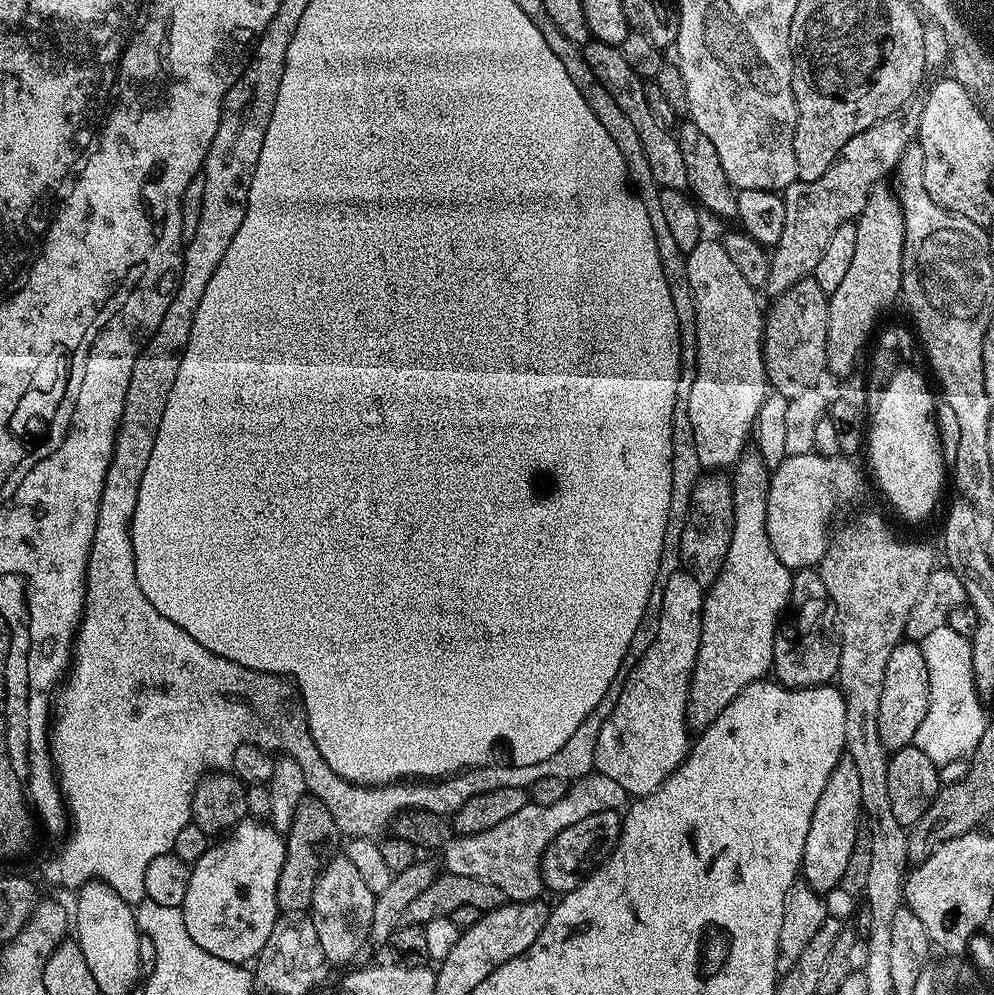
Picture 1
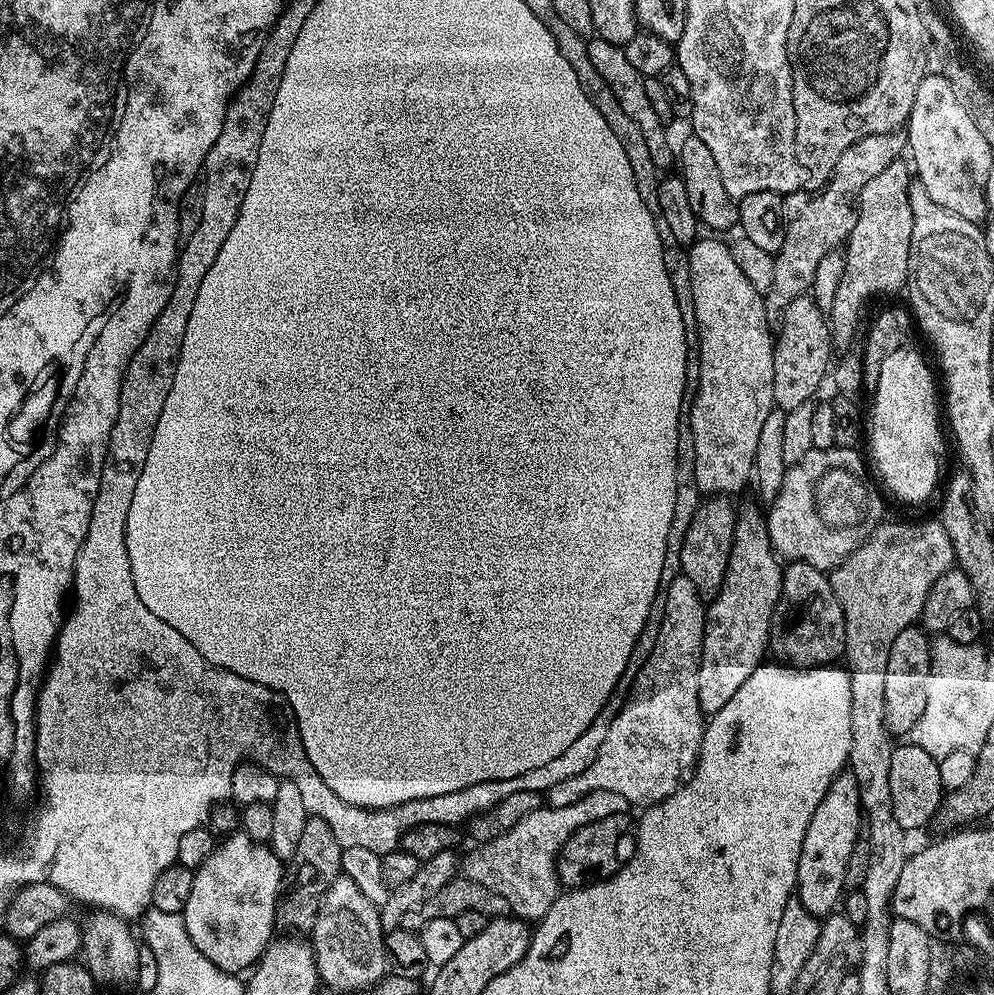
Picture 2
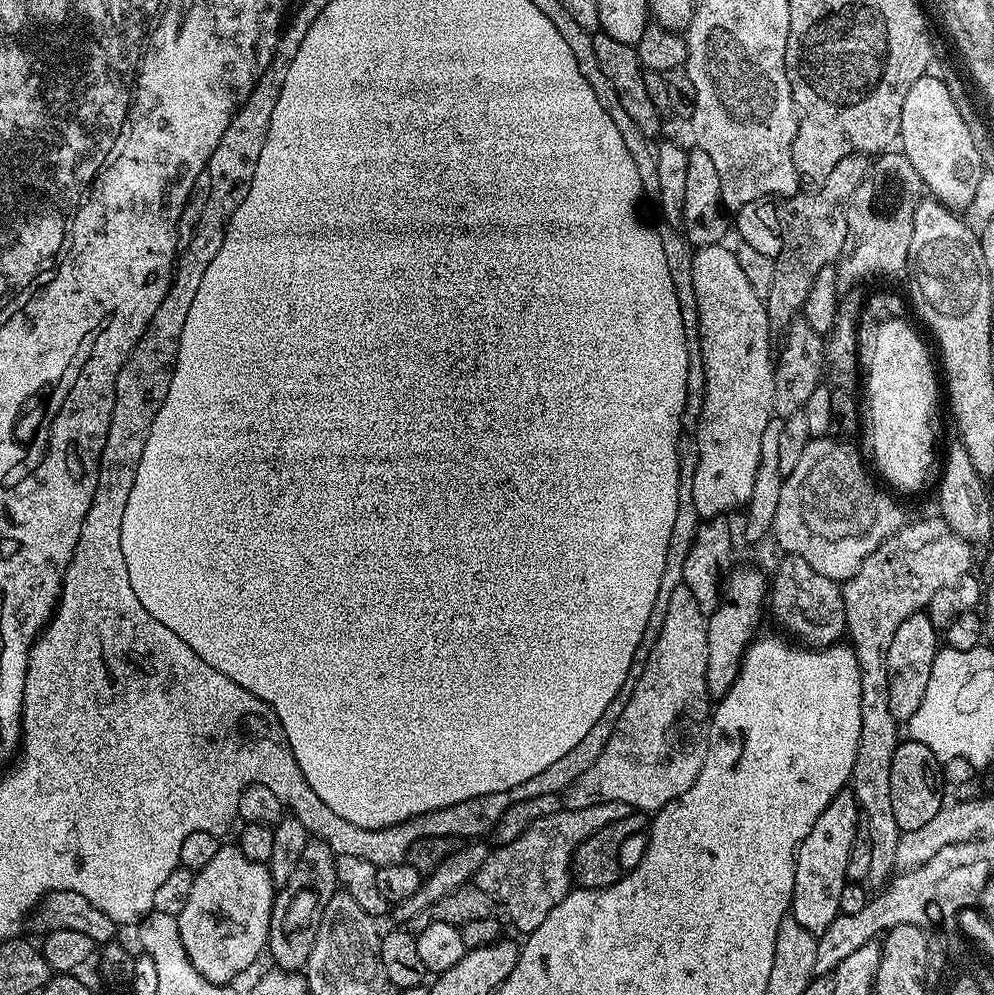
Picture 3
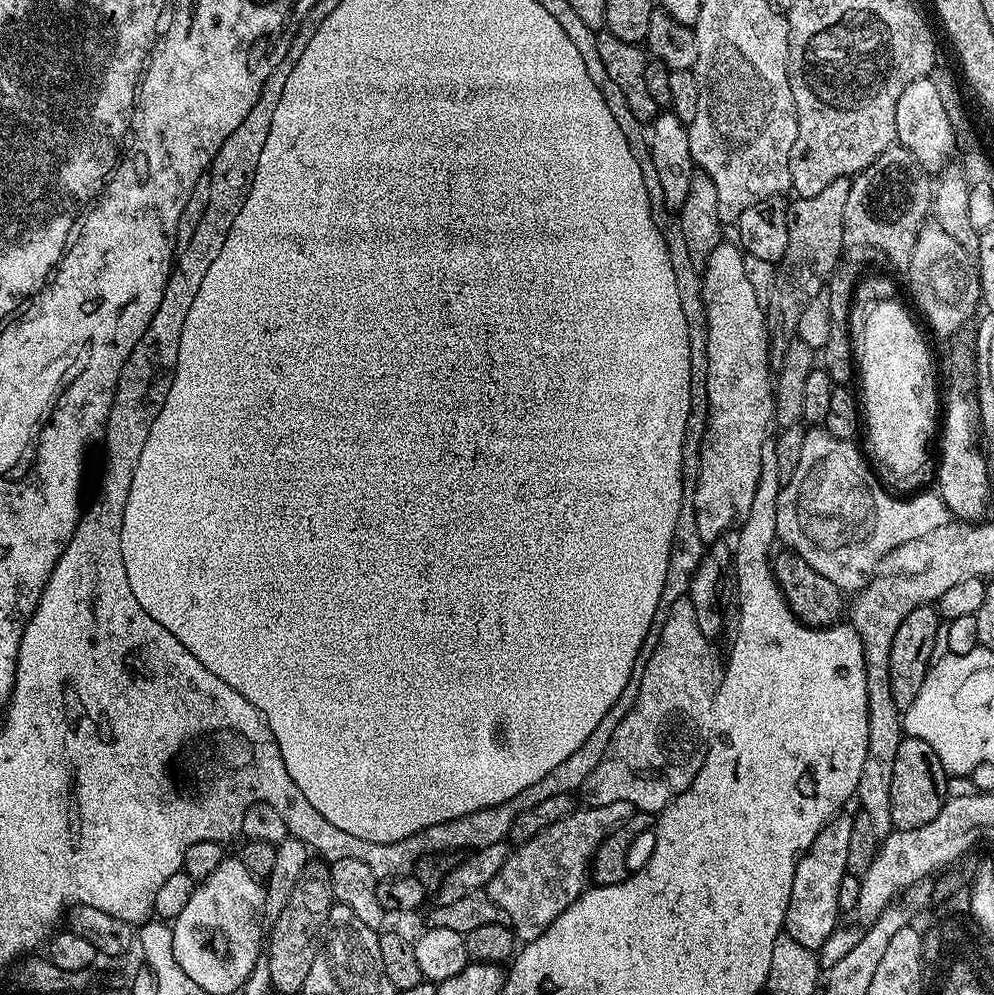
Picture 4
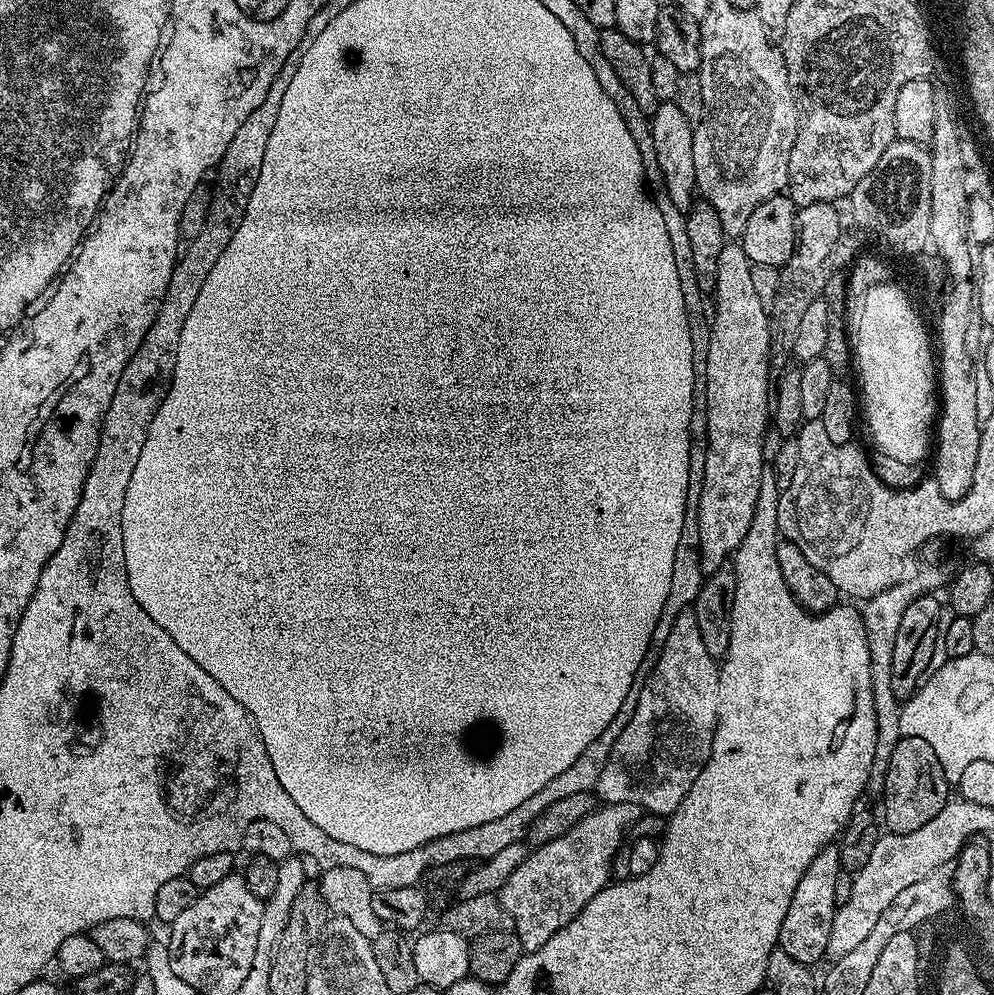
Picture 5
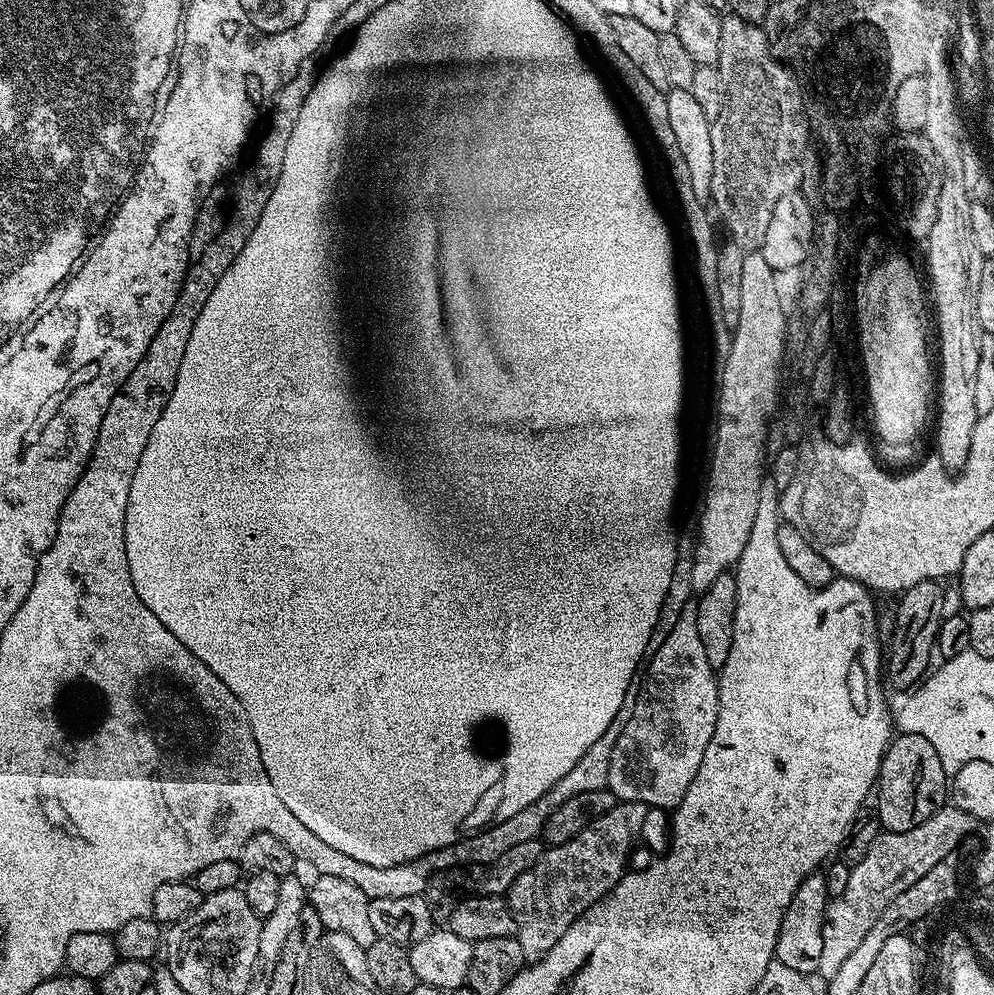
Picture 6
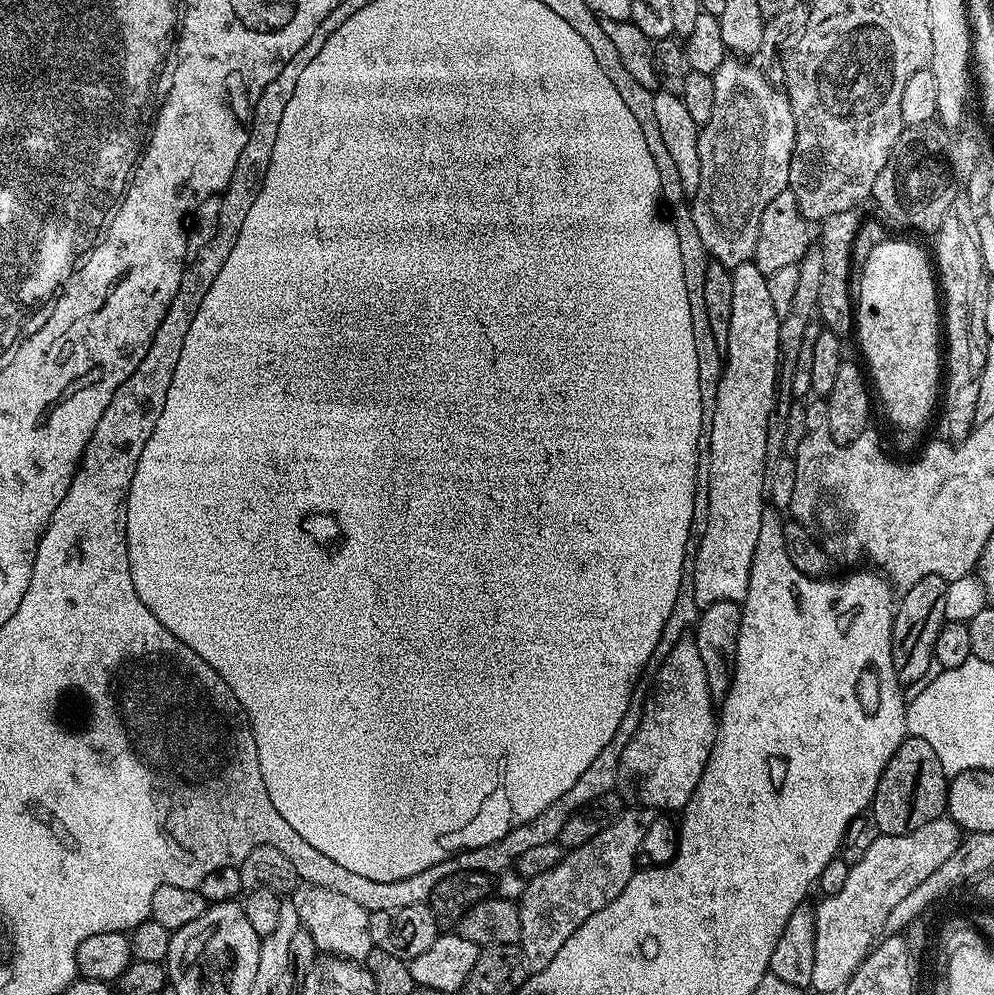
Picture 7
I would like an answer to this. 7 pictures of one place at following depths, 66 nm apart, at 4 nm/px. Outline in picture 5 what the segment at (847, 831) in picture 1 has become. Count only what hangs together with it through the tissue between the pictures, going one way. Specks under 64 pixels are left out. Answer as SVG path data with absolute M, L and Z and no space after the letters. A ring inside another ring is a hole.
M832 846L820 849L820 854L812 857L812 863L804 866L802 878L796 880L794 894L788 897L786 918L780 920L779 951L788 952L795 960L805 962L825 959L828 956L828 928L834 926L837 909L834 884L840 870L838 852Z

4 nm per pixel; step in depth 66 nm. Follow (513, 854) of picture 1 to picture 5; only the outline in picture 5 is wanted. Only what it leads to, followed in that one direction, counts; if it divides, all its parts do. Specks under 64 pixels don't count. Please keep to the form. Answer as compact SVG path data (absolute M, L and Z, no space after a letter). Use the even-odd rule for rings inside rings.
M630 802L604 804L596 811L586 814L578 826L566 830L554 842L546 842L540 848L532 848L526 859L506 880L498 891L498 899L506 914L510 914L512 927L516 937L520 940L520 947L525 953L539 952L542 946L550 942L573 920L573 918L594 898L603 888L609 887L612 876L612 859L621 851L624 840L624 831L631 829L640 821L642 809Z

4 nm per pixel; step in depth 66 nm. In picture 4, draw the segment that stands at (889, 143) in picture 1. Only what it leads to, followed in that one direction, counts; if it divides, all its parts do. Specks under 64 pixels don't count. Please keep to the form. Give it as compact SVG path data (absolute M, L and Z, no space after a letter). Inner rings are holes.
M847 179L835 180L830 182L830 186L826 186L826 190L822 190L822 194L814 194L814 198L801 196L793 199L792 205L787 205L786 254L776 265L774 286L769 294L772 298L772 332L776 332L776 340L768 341L769 373L775 374L782 370L784 355L794 343L802 310L812 299L825 291L828 277L842 259L842 253L845 251L844 211L848 185Z

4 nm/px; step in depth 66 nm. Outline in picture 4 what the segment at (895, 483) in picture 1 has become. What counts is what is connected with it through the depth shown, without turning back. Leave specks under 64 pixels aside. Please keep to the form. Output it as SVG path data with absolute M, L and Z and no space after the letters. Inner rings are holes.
M899 299L880 301L868 309L863 317L864 333L860 336L860 344L858 340L858 380L860 376L860 384L864 387L864 396L862 392L862 420L868 424L868 444L872 447L872 452L876 455L876 460L880 464L885 464L890 471L896 476L912 476L915 472L920 472L924 468L924 463L928 460L928 451L933 451L934 441L938 436L938 413L942 408L942 400L936 396L936 372L932 369L932 352L928 349L928 344L924 341L924 336L920 333L920 328L916 325L917 317L911 311L907 312L902 305L899 304Z

